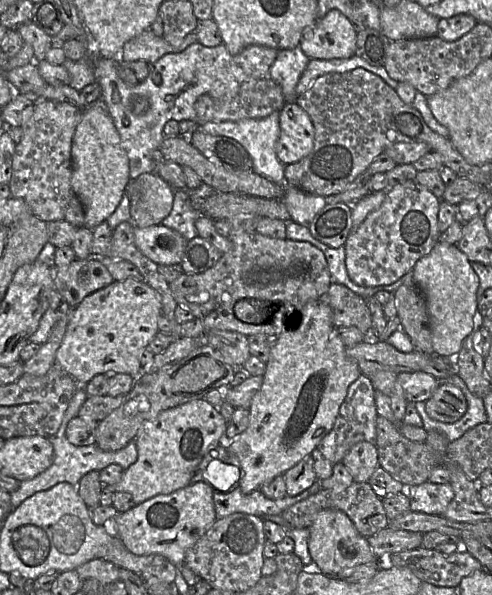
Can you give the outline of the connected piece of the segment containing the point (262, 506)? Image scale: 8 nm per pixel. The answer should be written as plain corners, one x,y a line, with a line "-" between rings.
317,482
296,496
288,496
271,500
264,496
260,490
248,494
243,493
238,486
229,492
217,492
214,489
213,501
217,518
223,518
234,513
251,514
265,518
270,515
280,515
293,504
300,502
321,488

